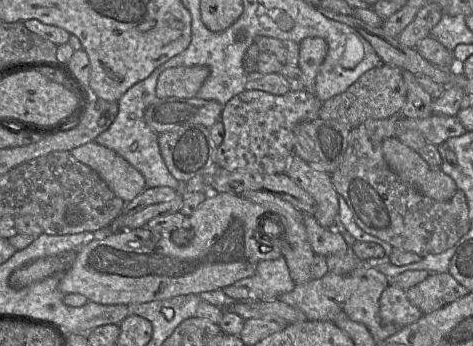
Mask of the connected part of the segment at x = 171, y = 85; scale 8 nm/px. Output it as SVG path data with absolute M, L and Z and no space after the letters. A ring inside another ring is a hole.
M205 65L169 68L158 77L156 96L158 98L196 97L209 74L210 69Z

